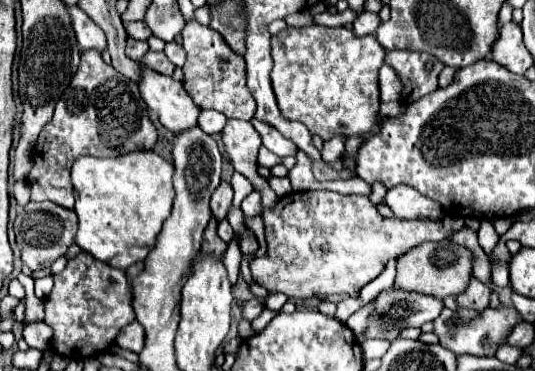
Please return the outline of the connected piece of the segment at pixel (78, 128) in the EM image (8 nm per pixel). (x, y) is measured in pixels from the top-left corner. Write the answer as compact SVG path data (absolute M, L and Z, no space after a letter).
M82 51L80 67L68 85L68 93L58 99L52 121L44 125L36 141L36 153L32 157L34 167L28 175L32 189L30 201L54 201L72 209L74 193L70 167L78 157L118 157L130 151L152 149L154 143L156 127L148 117L148 107L136 83L104 63L98 51Z

